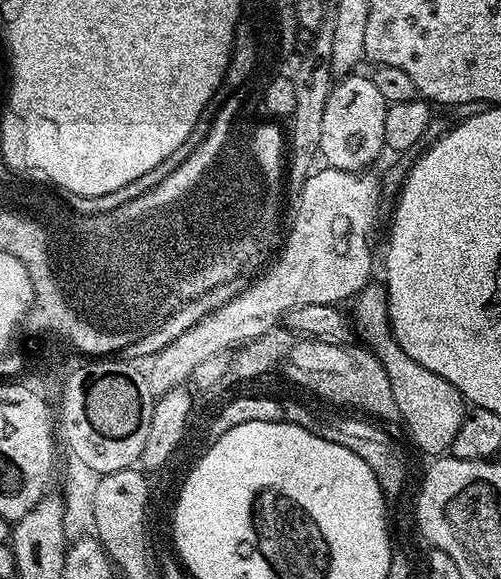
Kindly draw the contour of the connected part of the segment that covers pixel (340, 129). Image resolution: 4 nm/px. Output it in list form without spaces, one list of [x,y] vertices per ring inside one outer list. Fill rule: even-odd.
[[[352,73],[332,86],[321,121],[319,155],[328,167],[348,173],[363,173],[385,148],[385,113],[389,104],[371,77]],[[324,159],[324,160],[323,160]]]

